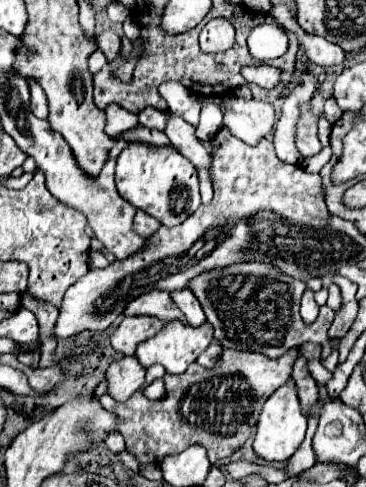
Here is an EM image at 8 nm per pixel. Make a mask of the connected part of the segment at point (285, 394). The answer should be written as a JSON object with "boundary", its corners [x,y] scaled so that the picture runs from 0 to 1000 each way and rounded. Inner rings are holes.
{"boundary":[[[790,778],[724,823],[719,844],[708,852],[691,922],[708,938],[719,938],[730,947],[779,947],[811,926],[811,918],[822,914],[822,906],[833,897],[833,885],[839,885],[839,856],[822,848],[822,828],[811,815],[806,782]]]}

